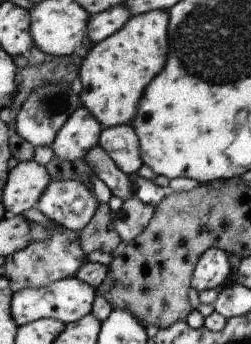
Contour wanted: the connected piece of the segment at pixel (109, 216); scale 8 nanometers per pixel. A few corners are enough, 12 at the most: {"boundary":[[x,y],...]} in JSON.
{"boundary":[[106,203],[79,232],[84,254],[111,254],[120,243]]}

